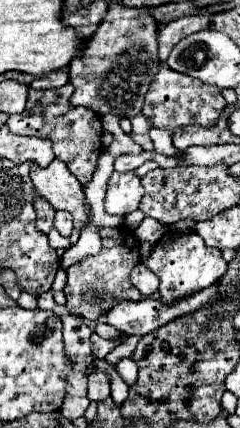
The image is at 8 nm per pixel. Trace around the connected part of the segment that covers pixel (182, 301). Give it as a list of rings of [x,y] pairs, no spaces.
[[[213,284],[201,292],[195,292],[195,294],[189,294],[187,298],[179,298],[177,302],[169,302],[169,304],[163,304],[161,298],[157,294],[153,296],[145,296],[141,300],[117,300],[111,310],[107,312],[107,322],[111,326],[115,326],[117,330],[125,332],[125,334],[137,334],[137,336],[145,336],[149,332],[155,332],[159,330],[159,326],[165,326],[165,322],[171,322],[175,318],[181,318],[181,316],[187,316],[187,314],[193,314],[197,310],[201,310],[203,306],[207,306],[209,302],[215,302],[219,298],[219,284]]]

